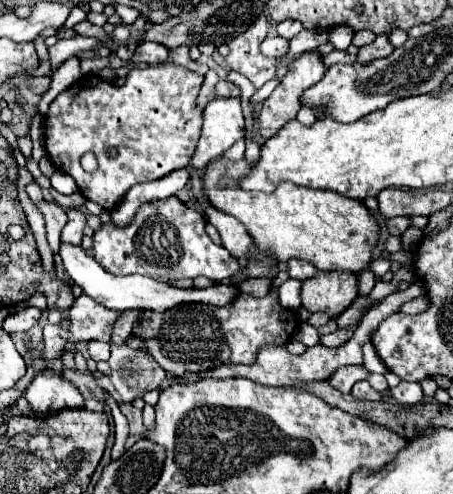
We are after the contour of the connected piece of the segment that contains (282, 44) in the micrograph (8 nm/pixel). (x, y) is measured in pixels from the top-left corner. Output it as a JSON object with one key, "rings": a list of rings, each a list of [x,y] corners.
{"rings":[[[276,36],[276,38],[266,38],[262,42],[262,54],[270,56],[270,58],[282,58],[288,54],[288,40]]]}

